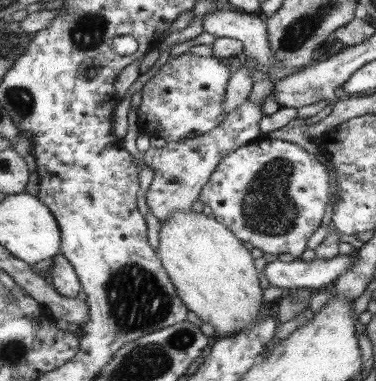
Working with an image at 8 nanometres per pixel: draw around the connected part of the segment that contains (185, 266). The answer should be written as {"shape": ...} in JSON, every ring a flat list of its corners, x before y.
{"shape":[[194,210,174,211,166,221,161,221,160,244,157,253,187,309,214,327,214,339,229,337,260,321,261,305,263,305,261,301,263,287,259,285,261,273,257,271,253,263,255,259,243,247,241,240,233,230,223,225,217,218]]}

